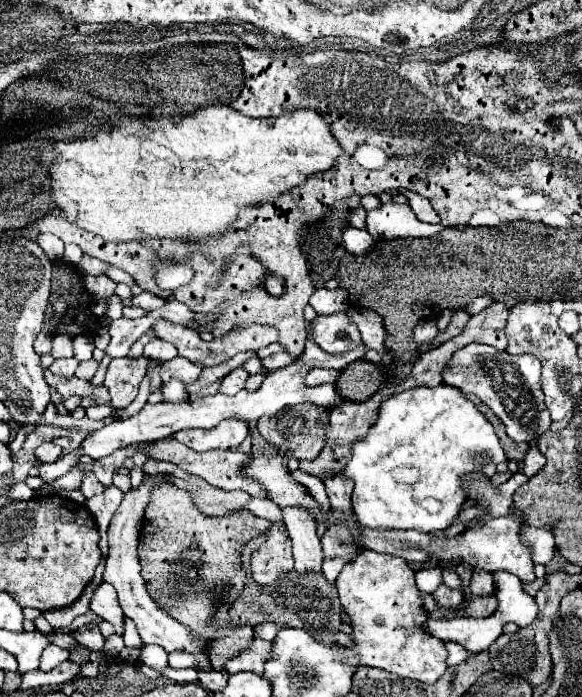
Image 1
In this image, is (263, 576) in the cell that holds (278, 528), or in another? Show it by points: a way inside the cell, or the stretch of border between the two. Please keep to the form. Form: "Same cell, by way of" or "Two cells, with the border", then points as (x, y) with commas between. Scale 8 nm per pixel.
Same cell, by way of (270, 577)

